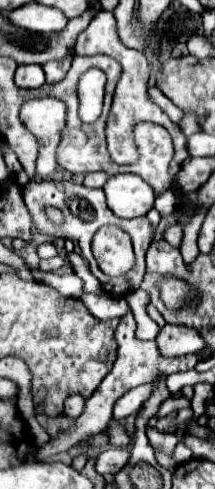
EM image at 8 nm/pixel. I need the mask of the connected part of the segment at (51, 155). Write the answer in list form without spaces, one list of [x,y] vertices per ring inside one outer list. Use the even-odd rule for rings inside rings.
[[[51,97],[29,99],[23,103],[19,118],[39,141],[39,155],[35,161],[37,177],[51,179],[57,169],[61,129],[65,127],[65,105]]]

